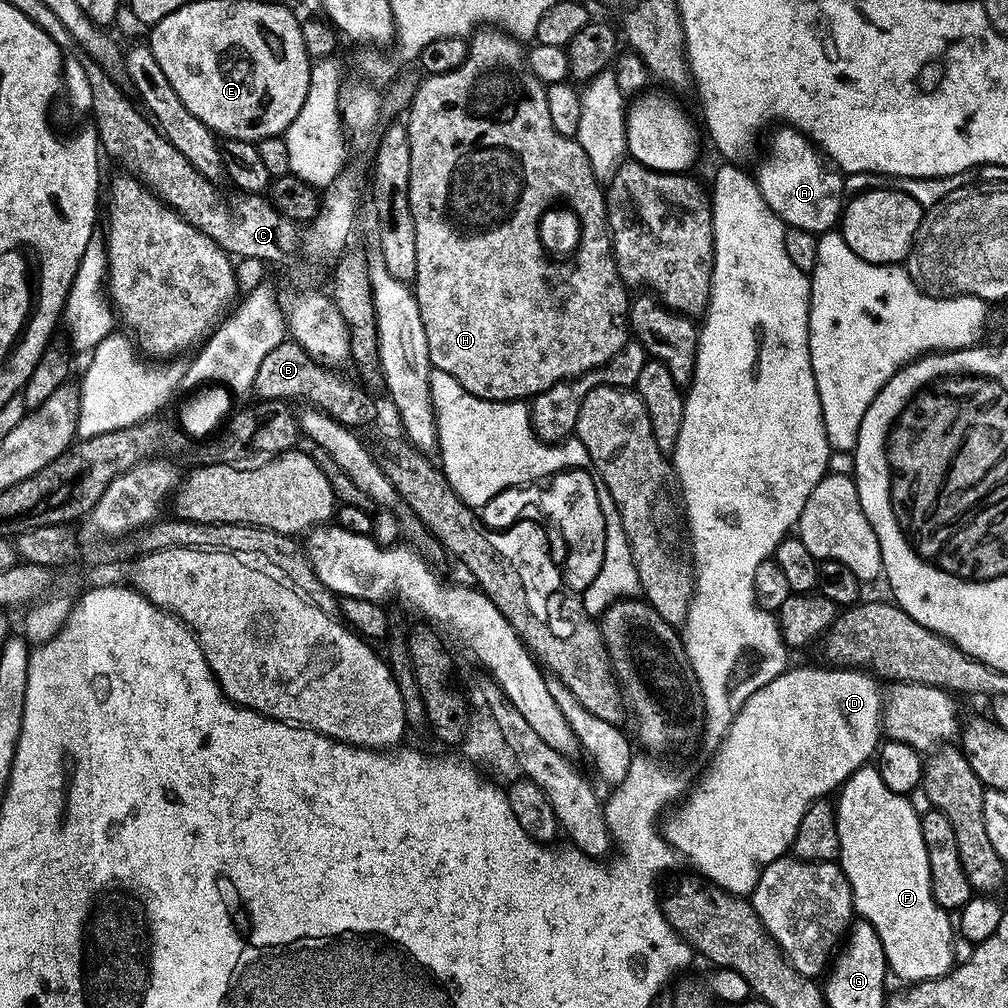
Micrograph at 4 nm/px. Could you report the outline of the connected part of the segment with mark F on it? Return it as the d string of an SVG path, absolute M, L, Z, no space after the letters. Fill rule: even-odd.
M865 766L858 769L852 777L844 784L840 785L838 795L835 799L836 798L834 815L836 818L836 829L838 830L838 840L840 842L838 863L840 869L846 874L846 878L852 887L852 906L855 915L859 917L859 919L868 920L870 926L874 926L874 930L878 930L878 938L882 938L882 948L886 950L886 958L888 959L891 975L895 977L895 979L897 976L900 980L908 980L904 982L937 980L940 976L949 975L954 967L955 961L955 950L953 948L954 927L951 924L949 913L936 901L932 893L932 886L930 884L930 858L926 858L926 842L922 842L922 826L920 825L921 813L914 810L914 806L911 805L907 795L890 790L890 786L886 786L886 782L882 782L880 769L876 766Z

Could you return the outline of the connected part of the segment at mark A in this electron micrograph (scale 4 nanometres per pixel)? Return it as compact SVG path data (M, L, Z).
M780 126L776 133L768 140L768 153L760 164L760 169L754 172L754 179L762 198L768 203L768 208L779 220L783 220L789 228L806 230L823 234L833 231L839 225L841 215L846 203L844 196L845 173L833 166L826 159L825 153L821 152L803 132L791 126Z

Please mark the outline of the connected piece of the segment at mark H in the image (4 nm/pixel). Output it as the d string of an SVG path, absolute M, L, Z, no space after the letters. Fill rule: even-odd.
M481 27L468 40L468 53L462 66L446 74L425 75L419 81L412 105L406 112L406 127L410 134L408 197L414 218L414 242L418 246L414 291L418 310L422 314L422 326L426 330L426 346L430 350L433 368L450 374L450 378L458 378L460 385L470 390L470 394L483 400L527 401L556 384L574 380L577 376L609 364L630 340L630 292L618 274L616 255L612 249L606 192L590 166L590 158L586 158L586 150L582 150L582 146L573 137L563 136L554 130L554 122L550 120L548 89L529 68L525 45L499 27ZM557 202L563 202L575 211L581 222L580 244L570 258L563 262L550 256L539 238L540 220L544 212Z

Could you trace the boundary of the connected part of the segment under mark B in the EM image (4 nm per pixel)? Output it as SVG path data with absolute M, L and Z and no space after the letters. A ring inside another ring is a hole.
M285 338L280 345L275 346L270 354L262 361L258 369L254 392L257 397L266 400L305 400L305 405L311 406L315 411L325 412L333 416L342 426L353 430L361 430L367 424L376 420L376 404L368 396L363 396L359 388L351 384L335 367L320 364L310 354L295 343L291 338Z

